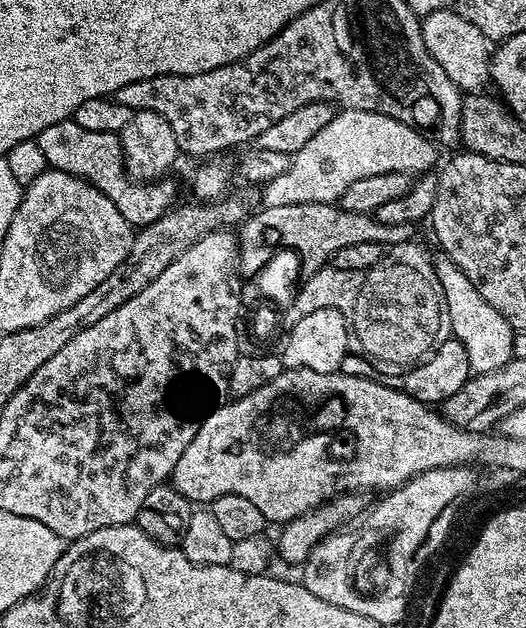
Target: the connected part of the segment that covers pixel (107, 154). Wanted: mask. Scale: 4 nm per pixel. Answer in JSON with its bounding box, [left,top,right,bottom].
[35,119,177,229]

